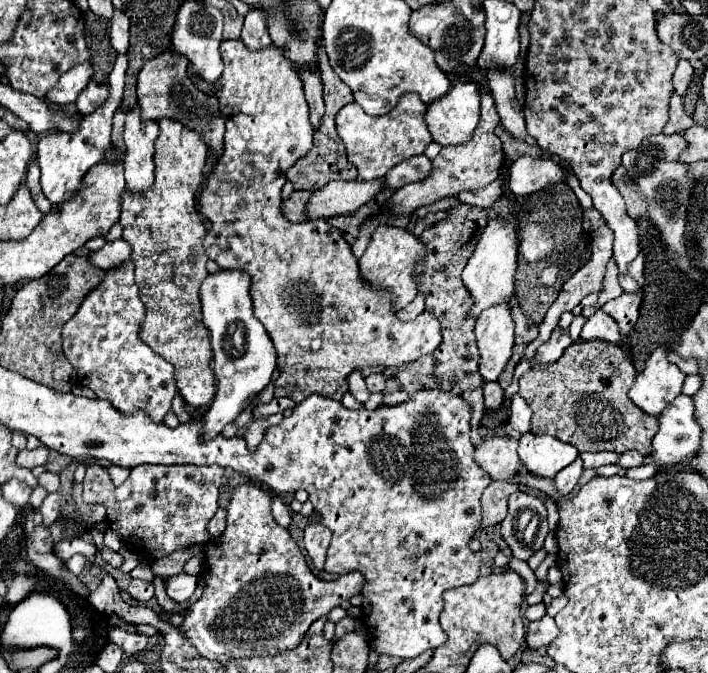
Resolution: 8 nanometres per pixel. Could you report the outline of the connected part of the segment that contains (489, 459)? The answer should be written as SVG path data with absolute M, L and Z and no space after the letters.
M487 437L477 449L475 459L477 463L491 475L491 479L513 481L519 483L521 491L527 491L527 485L521 479L519 469L519 455L517 455L519 441L511 437Z

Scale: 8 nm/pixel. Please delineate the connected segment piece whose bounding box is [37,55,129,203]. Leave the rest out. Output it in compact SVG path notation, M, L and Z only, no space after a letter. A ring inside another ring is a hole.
M117 55L115 67L113 67L113 71L109 75L109 85L111 85L109 99L105 101L105 105L99 111L95 111L95 115L83 117L77 131L73 131L73 133L53 131L53 133L47 133L39 141L39 145L37 145L37 163L39 163L39 169L41 169L41 191L51 203L69 201L81 189L85 173L95 163L99 163L103 159L105 149L111 145L111 119L113 119L113 113L119 107L121 97L123 97L127 63L129 63L127 55Z

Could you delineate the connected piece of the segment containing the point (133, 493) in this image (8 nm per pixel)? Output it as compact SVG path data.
M89 465L83 481L83 497L87 503L101 503L107 507L109 527L123 535L121 541L125 545L135 545L147 551L151 557L167 557L169 553L187 547L189 543L203 543L203 539L211 537L207 533L207 523L217 511L219 487L223 481L223 467L219 465L139 465L131 469L129 479L115 487L111 483L109 473L101 465Z

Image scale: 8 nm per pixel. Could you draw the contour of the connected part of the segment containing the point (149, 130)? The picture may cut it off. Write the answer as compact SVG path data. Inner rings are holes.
M135 105L125 119L125 181L129 191L145 191L153 185L153 141L159 135L155 121L145 121Z

